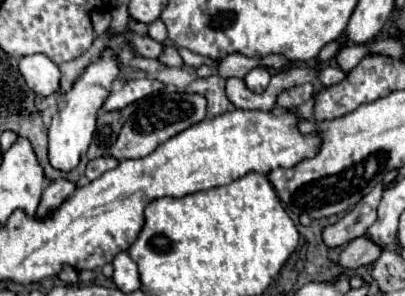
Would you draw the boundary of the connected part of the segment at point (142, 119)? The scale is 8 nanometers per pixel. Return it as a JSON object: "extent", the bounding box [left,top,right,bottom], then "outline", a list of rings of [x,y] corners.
{"extent":[110,92,206,160],"outline":[[[188,92],[152,94],[140,102],[140,112],[132,114],[124,122],[116,144],[110,148],[110,156],[118,158],[118,160],[144,158],[144,156],[152,154],[162,142],[166,142],[168,138],[180,134],[182,130],[202,122],[204,118],[206,118],[206,98],[202,94],[188,94]]]}

